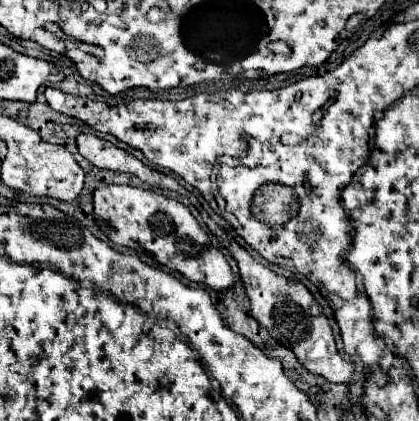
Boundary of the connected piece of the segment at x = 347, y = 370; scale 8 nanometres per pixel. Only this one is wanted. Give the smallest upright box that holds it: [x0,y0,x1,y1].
[231,253,355,385]

